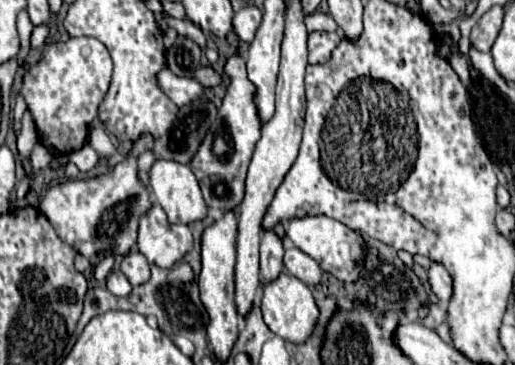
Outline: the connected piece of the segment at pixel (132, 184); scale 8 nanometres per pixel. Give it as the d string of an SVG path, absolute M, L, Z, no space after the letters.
M143 135L133 143L127 161L117 163L109 173L91 179L65 179L53 185L39 203L39 211L51 221L59 239L83 257L93 255L127 255L137 243L141 215L151 209L151 195L137 175L137 157L151 149L153 139Z

